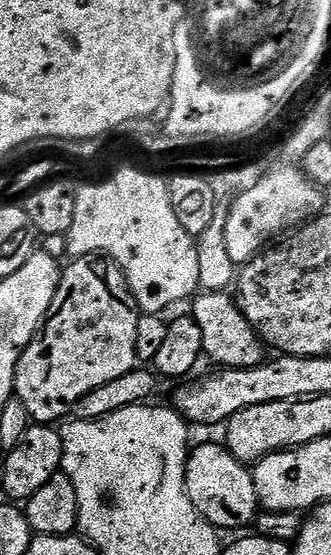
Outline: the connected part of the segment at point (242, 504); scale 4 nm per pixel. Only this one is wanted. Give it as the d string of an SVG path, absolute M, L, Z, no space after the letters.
M224 444L201 445L190 452L185 464L185 490L195 503L195 511L203 515L218 531L252 526L257 520L259 506L252 468L246 462L235 459Z

